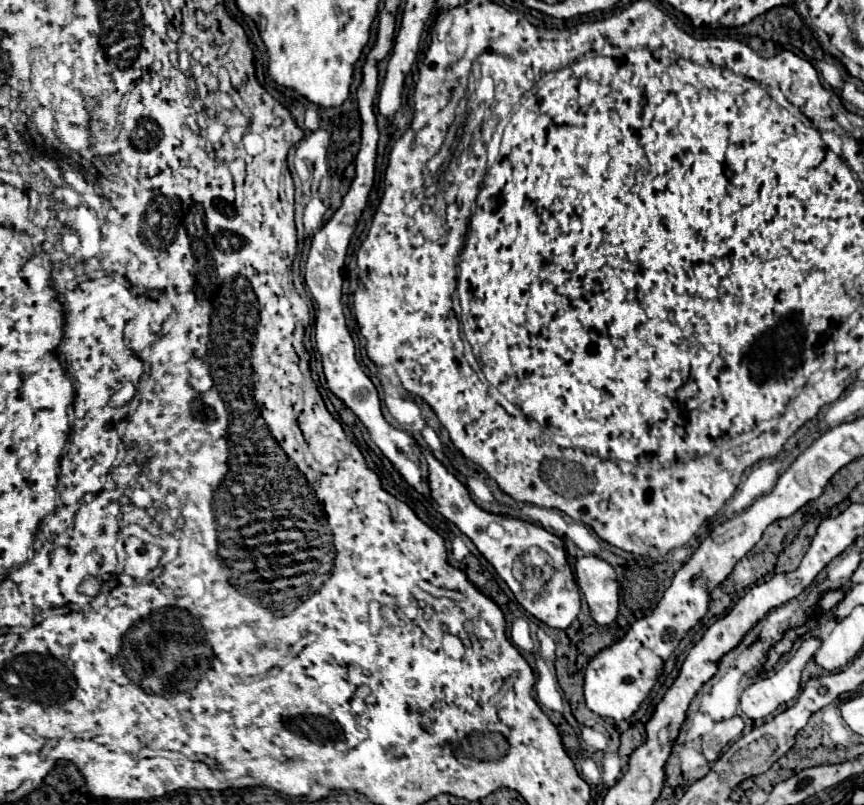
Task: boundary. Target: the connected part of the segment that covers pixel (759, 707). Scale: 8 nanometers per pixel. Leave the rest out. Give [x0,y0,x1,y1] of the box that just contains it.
[743,637,821,719]

